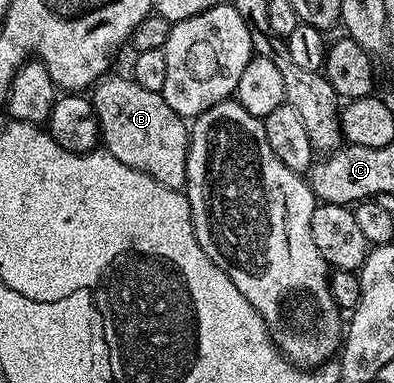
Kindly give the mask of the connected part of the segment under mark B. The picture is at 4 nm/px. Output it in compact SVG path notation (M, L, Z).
M131 76L111 77L100 78L89 94L91 109L94 110L95 118L99 122L102 145L113 156L117 156L121 164L129 164L129 168L153 176L153 180L165 184L165 188L183 190L187 185L187 149L191 139L188 123L181 116L177 116L177 112L173 112L169 104L165 104L162 93L149 92L149 88L141 88L141 84L137 84Z

